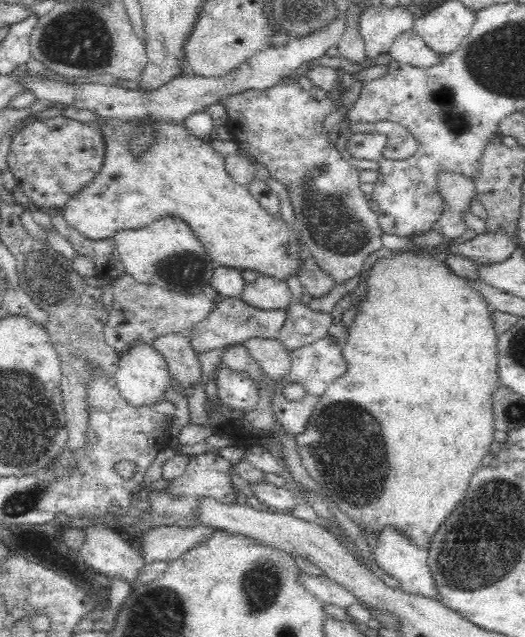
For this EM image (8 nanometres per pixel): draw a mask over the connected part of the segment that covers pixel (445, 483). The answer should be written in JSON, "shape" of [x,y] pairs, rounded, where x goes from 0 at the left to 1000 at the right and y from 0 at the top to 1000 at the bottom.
{"shape":[[[817,391],[815,397],[792,399],[781,396],[760,396],[758,399],[737,402],[735,405],[728,405],[714,411],[707,424],[701,427],[697,469],[684,482],[672,507],[663,513],[661,535],[651,545],[651,560],[657,564],[657,568],[661,568],[661,582],[657,582],[650,592],[642,592],[642,595],[638,595],[638,598],[623,608],[615,620],[611,620],[608,630],[600,634],[596,648],[592,648],[585,664],[581,664],[581,677],[573,677],[573,680],[560,683],[560,689],[568,702],[568,711],[573,716],[573,730],[585,738],[592,752],[608,761],[608,768],[615,771],[615,780],[627,780],[627,783],[638,790],[646,802],[657,805],[657,808],[686,829],[690,837],[695,838],[695,843],[714,838],[716,845],[726,832],[745,827],[752,829],[756,835],[771,840],[771,845],[779,845],[779,851],[783,851],[787,857],[813,862],[823,851],[823,843],[830,840],[836,827],[844,824],[840,818],[848,818],[848,815],[863,805],[863,799],[867,799],[867,793],[870,793],[870,790],[876,793],[880,780],[886,777],[888,768],[893,765],[899,746],[905,743],[909,735],[916,733],[916,722],[924,717],[924,714],[933,713],[937,699],[943,692],[939,688],[943,673],[937,620],[950,603],[947,553],[949,526],[943,524],[943,518],[939,518],[939,505],[935,505],[935,496],[931,496],[935,487],[931,485],[931,480],[928,480],[928,474],[924,474],[920,466],[916,466],[916,462],[912,462],[909,455],[901,455],[901,452],[890,446],[890,440],[886,440],[886,436],[880,436],[859,425],[859,422],[848,414],[848,407],[844,403],[829,405],[829,402],[825,402],[825,396],[829,394],[829,391]]]}

